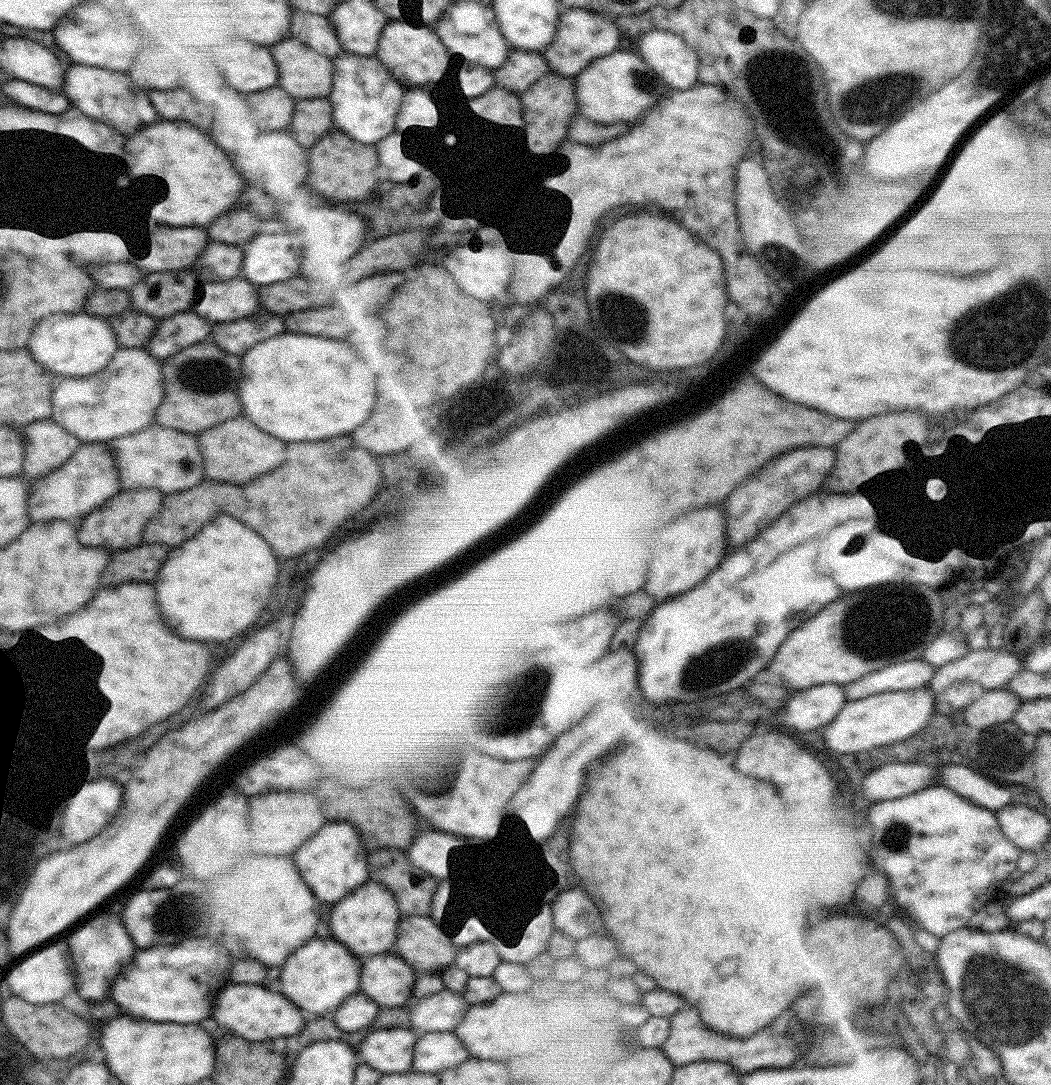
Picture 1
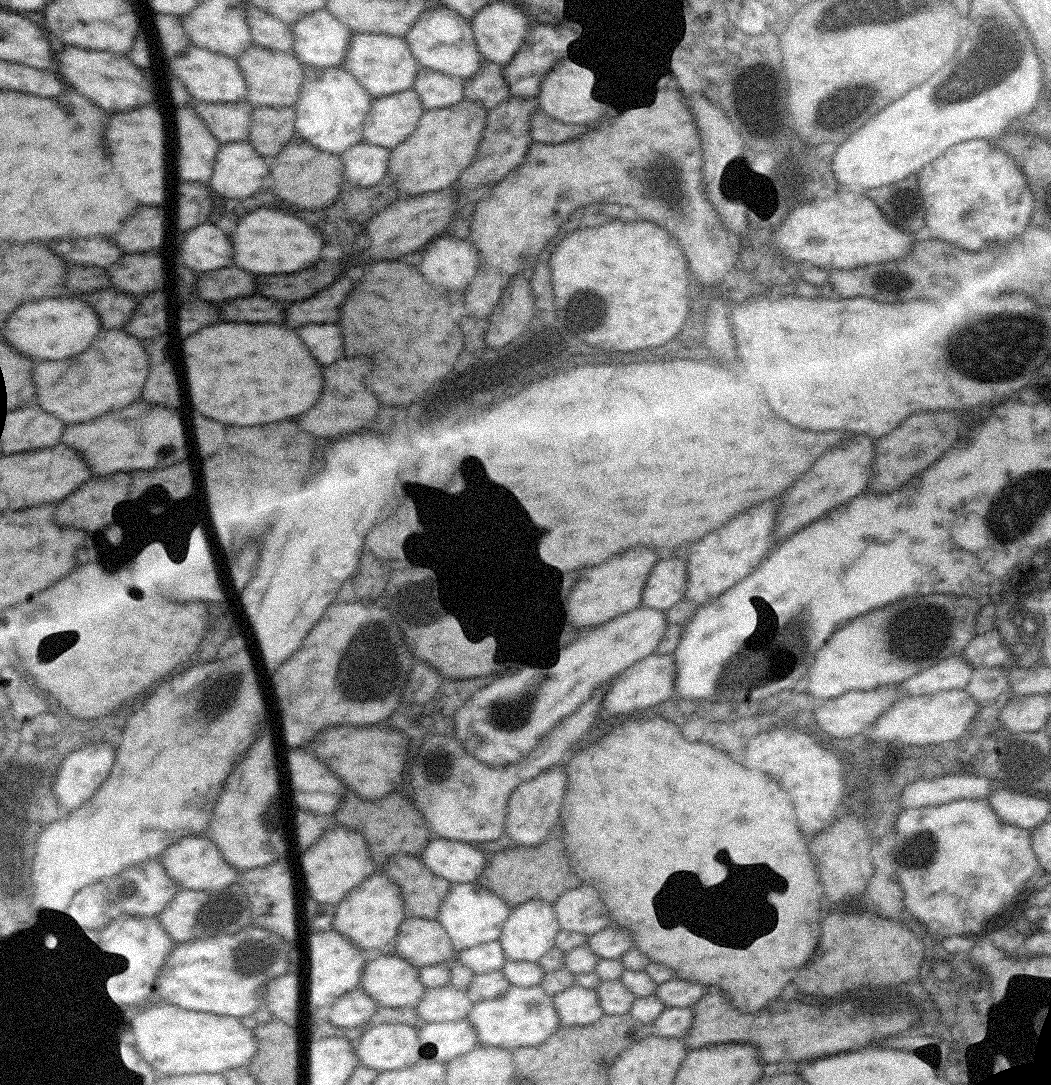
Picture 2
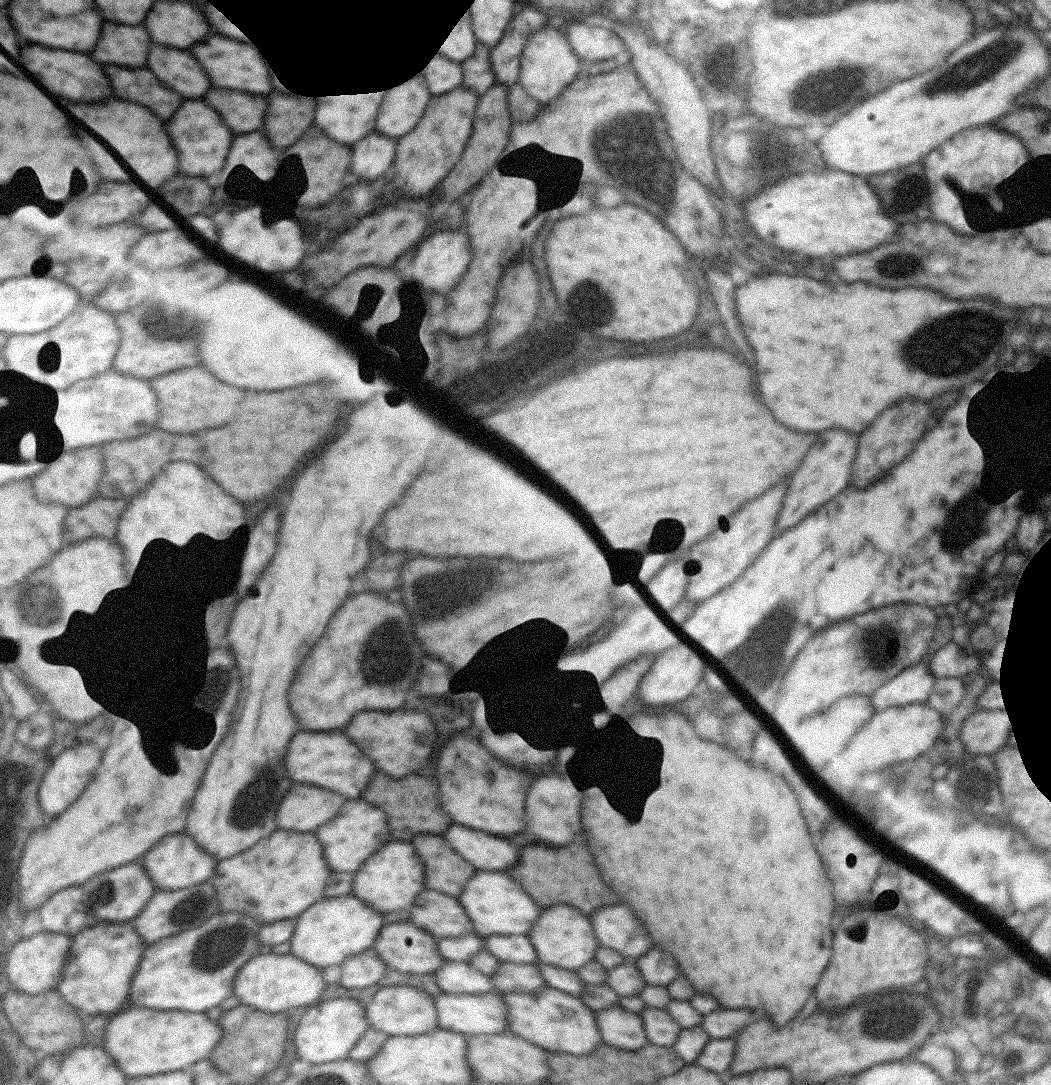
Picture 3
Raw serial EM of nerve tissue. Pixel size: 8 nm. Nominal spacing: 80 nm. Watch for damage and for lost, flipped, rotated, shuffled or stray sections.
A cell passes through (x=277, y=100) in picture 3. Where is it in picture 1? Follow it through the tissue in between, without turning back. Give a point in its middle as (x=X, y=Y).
(x=313, y=118)

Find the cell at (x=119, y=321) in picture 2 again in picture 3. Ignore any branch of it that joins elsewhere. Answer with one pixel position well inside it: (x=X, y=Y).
(x=91, y=280)

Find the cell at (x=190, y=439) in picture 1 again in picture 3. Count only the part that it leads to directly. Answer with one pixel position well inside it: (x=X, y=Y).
(x=114, y=407)

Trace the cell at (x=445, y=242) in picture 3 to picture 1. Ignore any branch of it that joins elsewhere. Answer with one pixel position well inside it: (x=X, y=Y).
(x=483, y=272)

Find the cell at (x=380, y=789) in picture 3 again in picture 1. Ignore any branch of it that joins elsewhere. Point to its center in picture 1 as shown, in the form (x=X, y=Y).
(x=379, y=814)

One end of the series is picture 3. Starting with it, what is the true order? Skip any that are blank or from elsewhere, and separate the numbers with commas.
3, 2, 1

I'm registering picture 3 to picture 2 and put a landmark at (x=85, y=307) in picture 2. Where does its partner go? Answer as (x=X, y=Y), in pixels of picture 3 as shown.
(x=67, y=284)

